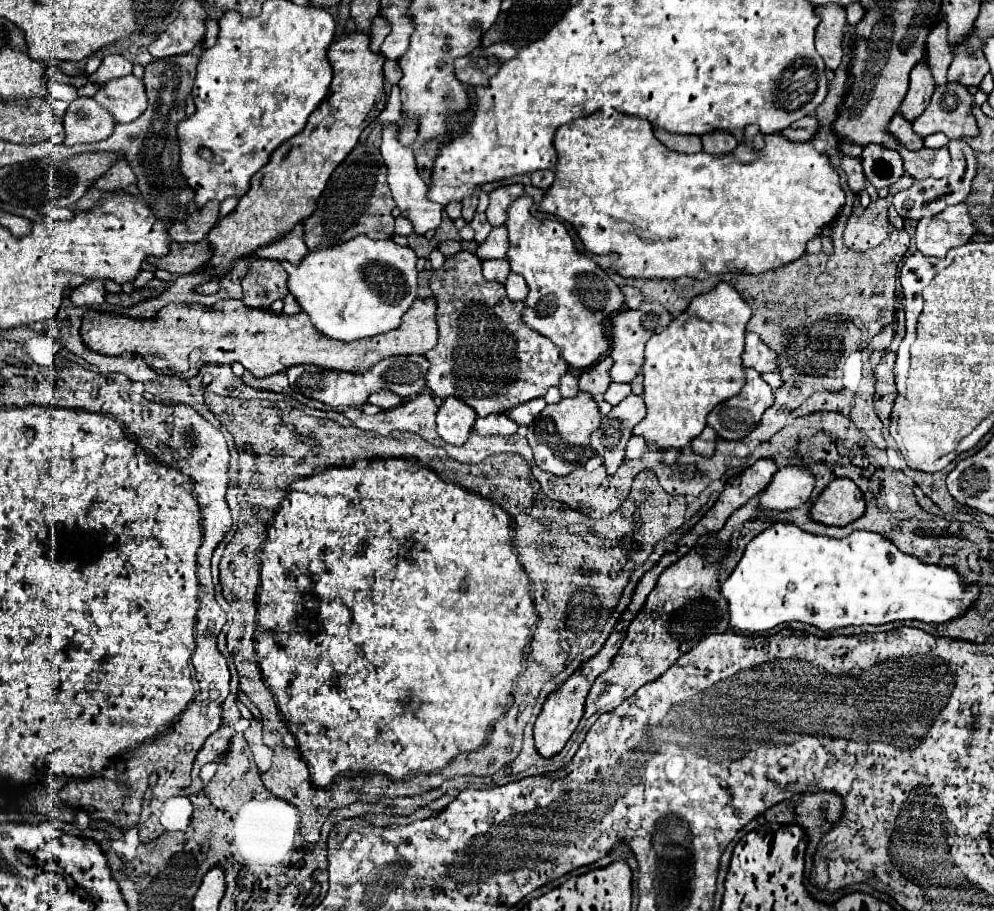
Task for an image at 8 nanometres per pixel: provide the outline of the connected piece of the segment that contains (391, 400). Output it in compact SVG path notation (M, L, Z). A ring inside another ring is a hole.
M372 393L372 397L368 397L372 405L382 407L382 409L392 409L400 405L400 397L398 395L388 395L388 393Z

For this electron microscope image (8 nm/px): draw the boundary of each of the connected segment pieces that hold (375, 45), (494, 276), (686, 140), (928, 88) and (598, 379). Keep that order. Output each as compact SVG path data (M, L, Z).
M376 17L370 28L370 48L376 53L380 53L380 46L387 36L387 30L390 30L388 22L385 19L382 19L382 17Z
M490 259L490 261L482 261L482 273L484 273L484 279L496 281L502 285L506 283L510 267L508 267L508 261L504 259Z
M654 129L660 143L664 143L668 149L676 149L678 153L698 153L702 151L702 141L698 135L674 135L664 129Z
M926 61L916 63L916 67L910 73L910 89L900 105L900 111L908 121L914 121L924 111L924 107L928 105L928 101L932 97L934 87L936 87L936 83L934 83L928 63Z
M604 357L596 365L592 365L590 369L584 369L578 375L578 389L588 391L594 397L602 395L606 391L606 387L610 385L610 377L608 377L608 369L610 367L612 367L612 359L610 357Z

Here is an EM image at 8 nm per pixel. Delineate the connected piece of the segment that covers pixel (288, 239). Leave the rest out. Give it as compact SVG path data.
M296 225L286 237L282 237L276 243L270 243L264 249L256 251L256 257L264 259L276 259L276 261L290 261L290 263L300 263L302 257L308 253L308 247L304 245L304 227Z

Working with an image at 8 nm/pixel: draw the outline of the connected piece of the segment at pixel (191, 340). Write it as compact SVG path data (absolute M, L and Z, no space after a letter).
M224 299L212 307L206 305L176 305L170 303L160 311L160 317L134 319L110 311L86 311L82 319L84 343L102 355L134 353L152 361L154 357L166 363L158 373L172 373L192 377L198 373L202 363L232 365L242 363L254 377L268 377L280 373L292 365L320 365L328 369L352 369L362 373L372 363L392 355L424 355L436 345L436 299L416 299L408 313L402 317L402 325L394 331L364 337L360 341L336 341L318 333L310 317L302 311L296 315L274 313L270 309L250 309L242 301Z

